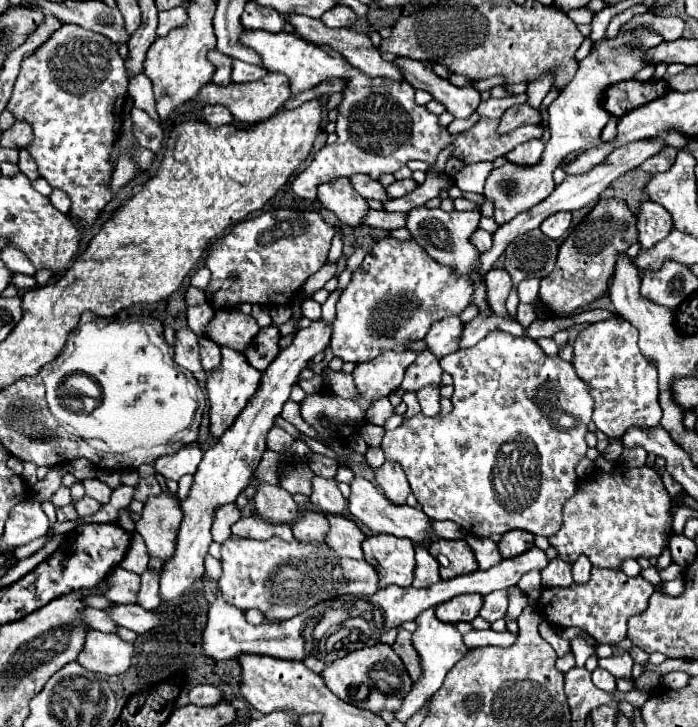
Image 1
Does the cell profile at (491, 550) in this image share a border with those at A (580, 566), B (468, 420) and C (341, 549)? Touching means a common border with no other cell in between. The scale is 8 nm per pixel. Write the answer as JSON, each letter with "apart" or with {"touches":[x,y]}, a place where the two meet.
{"A":"apart","B":{"touches":[477,534]},"C":"apart"}

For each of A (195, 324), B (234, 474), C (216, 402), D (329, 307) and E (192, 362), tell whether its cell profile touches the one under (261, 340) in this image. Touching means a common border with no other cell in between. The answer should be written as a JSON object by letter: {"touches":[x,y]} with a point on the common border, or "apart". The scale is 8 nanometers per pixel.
{"A":"apart","B":{"touches":[271,361]},"C":{"touches":[251,364]},"D":"apart","E":"apart"}

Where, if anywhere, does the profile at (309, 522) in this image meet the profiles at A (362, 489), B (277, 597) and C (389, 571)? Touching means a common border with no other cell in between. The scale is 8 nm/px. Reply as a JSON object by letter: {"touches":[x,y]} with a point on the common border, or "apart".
{"A":"apart","B":{"touches":[309,542]},"C":"apart"}

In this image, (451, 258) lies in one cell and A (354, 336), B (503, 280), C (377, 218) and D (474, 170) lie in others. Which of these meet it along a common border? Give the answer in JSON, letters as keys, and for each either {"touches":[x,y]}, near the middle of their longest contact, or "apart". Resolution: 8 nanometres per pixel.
{"A":{"touches":[447,266]},"B":{"touches":[486,294]},"C":{"touches":[406,220]},"D":{"touches":[473,192]}}

